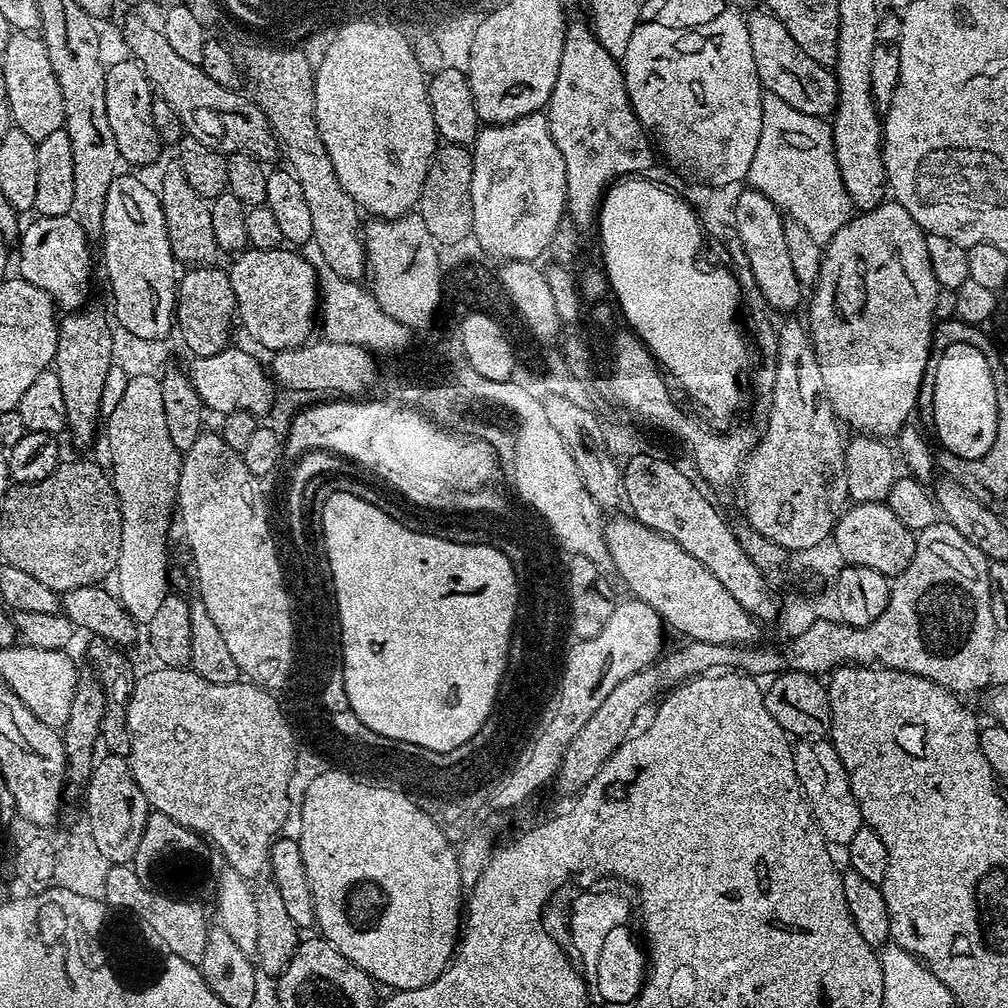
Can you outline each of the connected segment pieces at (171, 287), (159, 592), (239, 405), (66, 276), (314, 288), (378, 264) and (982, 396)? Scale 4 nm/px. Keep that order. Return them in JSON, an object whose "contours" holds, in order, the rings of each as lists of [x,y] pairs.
{"contours":[[[[117,174],[109,184],[109,190],[106,191],[106,206],[105,214],[102,215],[102,245],[104,244],[104,272],[108,275],[108,284],[112,287],[112,306],[111,311],[116,311],[116,318],[114,314],[114,320],[123,331],[129,332],[144,339],[162,340],[169,334],[168,331],[173,331],[174,317],[176,315],[176,294],[178,291],[178,261],[172,256],[170,250],[170,238],[166,234],[166,218],[162,214],[160,209],[160,198],[155,191],[152,192],[139,180],[136,176],[123,176],[123,174]]],[[[136,375],[129,377],[126,390],[123,391],[122,398],[118,401],[118,406],[114,408],[114,412],[106,416],[106,432],[108,428],[108,452],[112,455],[112,468],[110,467],[110,475],[112,477],[112,485],[118,494],[118,502],[122,510],[122,550],[118,554],[118,562],[116,563],[116,571],[114,573],[114,581],[116,580],[115,591],[120,597],[120,605],[136,621],[137,625],[146,626],[150,622],[150,618],[154,618],[154,613],[162,606],[162,602],[170,595],[168,588],[168,527],[171,526],[172,520],[174,524],[174,505],[177,503],[176,487],[180,481],[180,462],[182,453],[175,448],[174,443],[170,440],[170,433],[166,428],[166,417],[162,408],[162,391],[159,390],[159,379],[156,376]]],[[[229,346],[218,354],[209,356],[192,356],[186,364],[188,381],[197,392],[205,409],[221,414],[229,414],[236,411],[250,413],[257,418],[263,418],[272,408],[276,400],[277,385],[274,383],[269,369],[264,368],[248,352],[240,348]]],[[[71,215],[41,216],[23,229],[18,241],[20,248],[19,275],[26,282],[44,290],[57,309],[73,313],[89,303],[88,279],[92,276],[90,241],[84,236],[82,226]]],[[[288,246],[262,250],[249,247],[235,257],[232,268],[227,269],[230,286],[236,299],[236,316],[241,324],[258,343],[275,354],[287,348],[298,348],[309,343],[312,320],[318,316],[318,272],[299,251]]],[[[399,216],[396,220],[372,218],[362,232],[364,251],[368,253],[367,275],[372,276],[372,297],[391,317],[399,316],[410,324],[425,324],[432,316],[439,295],[436,252],[420,220]]],[[[972,342],[945,343],[936,360],[936,376],[932,381],[933,429],[940,439],[939,447],[966,460],[982,458],[993,445],[995,430],[998,429],[994,378],[983,348]]]]}

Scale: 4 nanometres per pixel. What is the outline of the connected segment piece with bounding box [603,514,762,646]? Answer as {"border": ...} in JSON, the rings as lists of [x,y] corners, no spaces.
{"border":[[[613,515],[613,520],[603,525],[604,541],[611,567],[616,567],[621,582],[635,599],[646,602],[671,631],[681,632],[688,640],[737,646],[752,646],[759,641],[761,621],[742,610],[698,558],[686,554],[678,542],[650,530],[635,516],[620,515]]]}

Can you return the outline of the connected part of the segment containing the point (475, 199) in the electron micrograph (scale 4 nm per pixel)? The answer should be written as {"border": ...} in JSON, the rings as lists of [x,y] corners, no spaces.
{"border":[[[543,111],[535,112],[529,116],[518,118],[509,124],[490,124],[481,127],[480,133],[476,135],[474,143],[471,145],[473,156],[473,180],[470,182],[470,198],[473,206],[473,230],[474,240],[480,243],[480,248],[488,256],[493,256],[496,262],[507,262],[510,260],[531,260],[539,261],[539,256],[549,251],[551,238],[555,230],[562,225],[566,216],[566,162],[562,162],[562,154],[558,151],[558,146],[554,146],[554,138],[550,138],[550,126],[548,117]]]}

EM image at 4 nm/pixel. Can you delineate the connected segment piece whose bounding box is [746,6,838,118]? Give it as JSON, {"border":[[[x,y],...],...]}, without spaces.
{"border":[[[757,6],[752,13],[747,13],[746,19],[750,30],[750,50],[754,54],[761,89],[782,98],[786,106],[802,110],[802,114],[831,117],[838,102],[835,71],[829,65],[814,62],[814,58],[810,58],[810,54],[806,54],[794,38],[790,38],[790,30],[786,30],[786,26],[782,26],[782,22],[778,22],[778,18],[767,8]]]}

